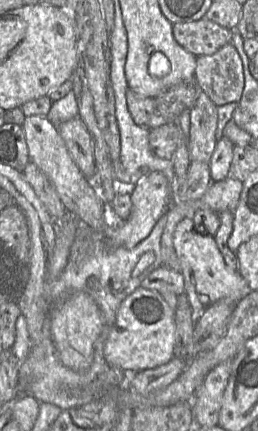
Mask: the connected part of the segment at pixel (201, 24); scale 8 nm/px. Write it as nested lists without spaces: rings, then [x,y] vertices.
[[[206,17],[191,22],[173,24],[173,36],[185,50],[194,54],[212,55],[231,43],[232,30],[208,20]]]

